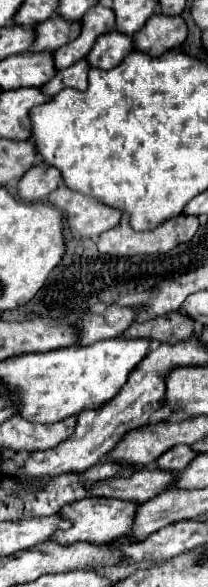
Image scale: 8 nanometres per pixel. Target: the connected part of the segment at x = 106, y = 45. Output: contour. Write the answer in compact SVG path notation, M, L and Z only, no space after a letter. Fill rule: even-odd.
M108 32L96 38L92 50L88 52L86 60L92 68L110 70L120 64L120 60L132 52L132 38L120 32Z

